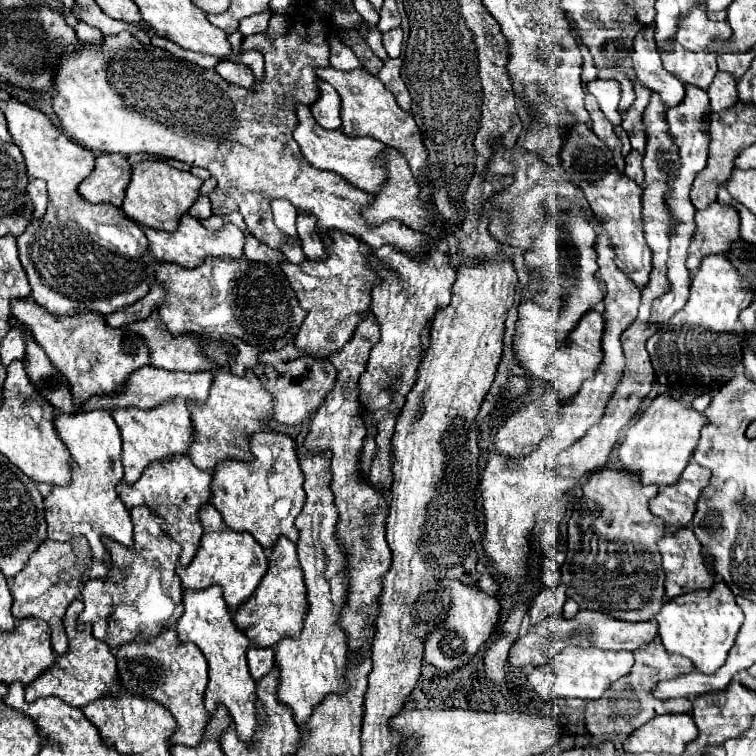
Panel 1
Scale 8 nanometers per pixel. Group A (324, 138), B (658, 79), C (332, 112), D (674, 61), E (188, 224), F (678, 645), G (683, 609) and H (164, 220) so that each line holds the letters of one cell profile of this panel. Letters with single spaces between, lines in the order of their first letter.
A
B
C
D
E
F G
H

